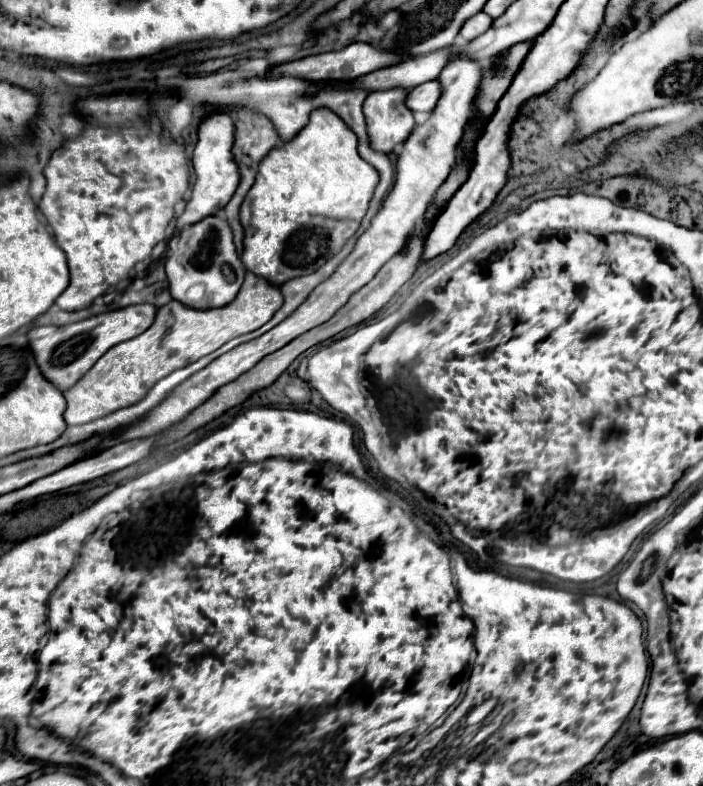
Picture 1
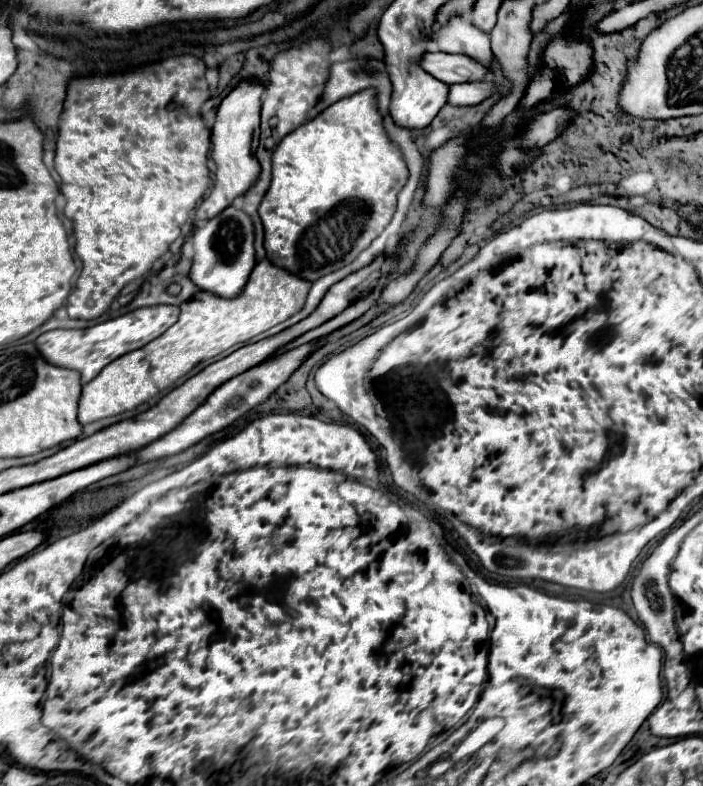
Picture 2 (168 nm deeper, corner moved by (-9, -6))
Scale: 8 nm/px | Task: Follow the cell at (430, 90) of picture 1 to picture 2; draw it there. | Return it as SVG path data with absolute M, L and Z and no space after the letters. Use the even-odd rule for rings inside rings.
M479 81L479 83L461 83L461 85L451 85L449 89L449 101L451 105L479 105L487 97L495 95L499 85L495 81Z

